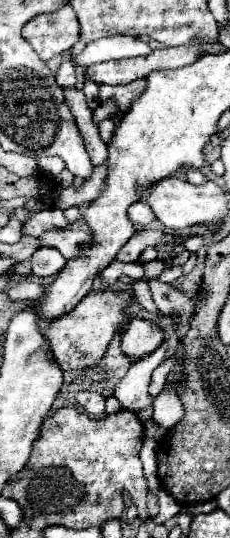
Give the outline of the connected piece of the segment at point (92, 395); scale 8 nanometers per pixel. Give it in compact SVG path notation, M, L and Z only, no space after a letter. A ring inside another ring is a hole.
M78 392L76 394L76 402L92 416L102 416L104 414L104 406L106 406L106 398L98 392Z

